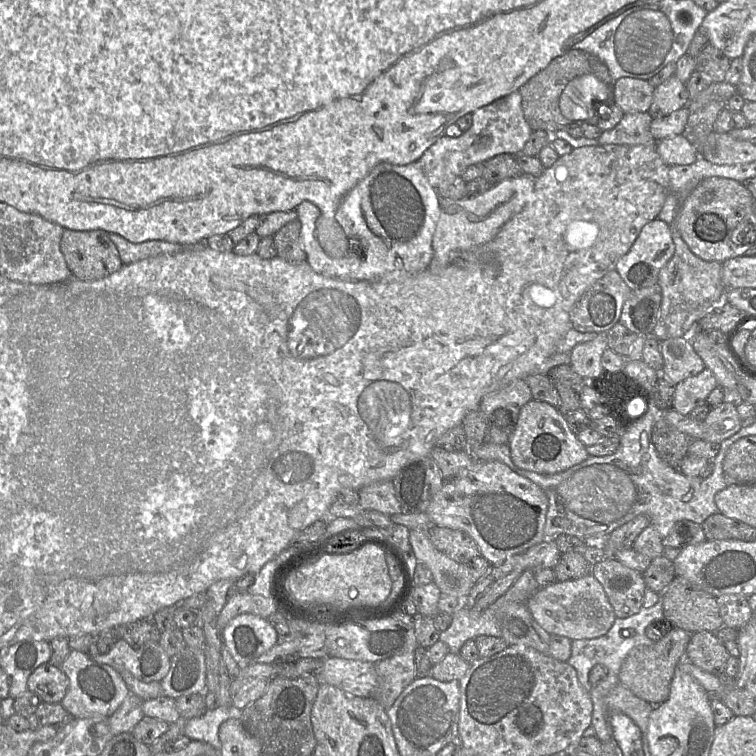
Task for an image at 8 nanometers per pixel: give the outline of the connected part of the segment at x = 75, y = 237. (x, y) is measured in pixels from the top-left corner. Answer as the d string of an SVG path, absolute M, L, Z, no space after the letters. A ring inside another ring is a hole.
M64 229L61 237L61 251L71 272L70 279L99 280L113 274L123 266L116 246L104 230Z

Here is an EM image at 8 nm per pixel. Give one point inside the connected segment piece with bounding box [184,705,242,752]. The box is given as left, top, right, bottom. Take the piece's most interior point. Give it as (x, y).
(205, 728)

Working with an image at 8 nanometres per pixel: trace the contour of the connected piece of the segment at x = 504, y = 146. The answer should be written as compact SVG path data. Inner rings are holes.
M518 91L475 110L472 116L471 127L461 136L442 136L417 161L436 191L447 189L470 165L484 163L502 153L521 154L532 133L523 115L521 95Z

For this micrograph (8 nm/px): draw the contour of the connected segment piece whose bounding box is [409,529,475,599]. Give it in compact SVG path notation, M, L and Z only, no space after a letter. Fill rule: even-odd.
M410 529L409 541L417 561L426 565L433 575L433 583L442 594L452 595L460 599L466 598L474 586L474 578L466 564L458 563L440 552L431 542L428 529Z

